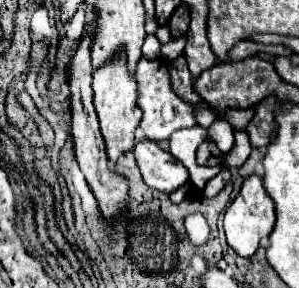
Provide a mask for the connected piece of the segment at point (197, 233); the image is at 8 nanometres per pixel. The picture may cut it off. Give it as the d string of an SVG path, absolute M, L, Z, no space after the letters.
M202 214L188 216L186 218L186 232L188 232L192 244L204 244L208 240L208 234L210 234L206 218Z

